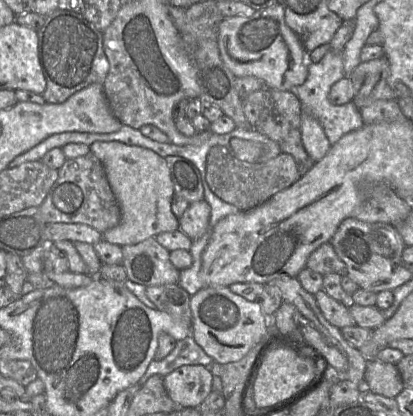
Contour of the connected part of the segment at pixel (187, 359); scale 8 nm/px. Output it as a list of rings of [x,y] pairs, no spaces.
[[[192,335],[176,342],[175,348],[162,360],[152,360],[145,374],[137,382],[143,385],[152,375],[162,377],[183,365],[209,366],[214,362]]]

